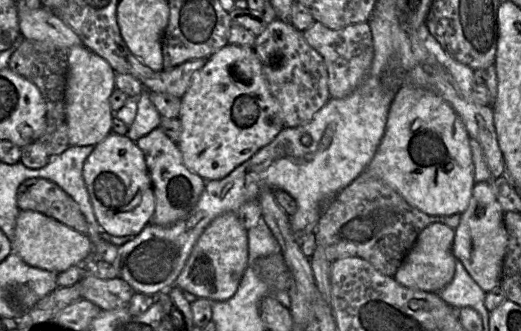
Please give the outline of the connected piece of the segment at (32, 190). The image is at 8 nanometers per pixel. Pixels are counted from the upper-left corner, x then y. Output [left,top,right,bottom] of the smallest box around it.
[16,178,89,236]

